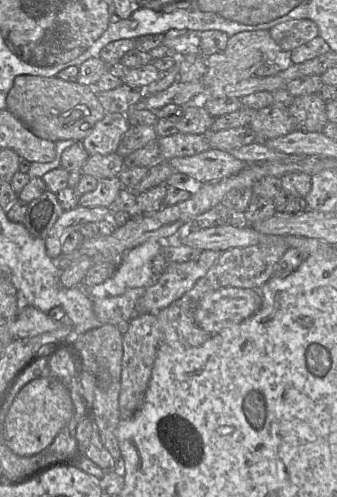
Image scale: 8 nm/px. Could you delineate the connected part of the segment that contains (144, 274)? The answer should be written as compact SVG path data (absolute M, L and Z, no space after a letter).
M150 239L129 250L122 258L115 274L89 290L92 299L120 296L126 291L148 287L156 276L152 270L153 258L162 252L164 241Z

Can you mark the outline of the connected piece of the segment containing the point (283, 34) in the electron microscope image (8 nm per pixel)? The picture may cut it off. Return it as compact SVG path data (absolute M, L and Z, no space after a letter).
M309 19L288 20L272 27L269 32L280 47L282 57L319 35L317 24Z

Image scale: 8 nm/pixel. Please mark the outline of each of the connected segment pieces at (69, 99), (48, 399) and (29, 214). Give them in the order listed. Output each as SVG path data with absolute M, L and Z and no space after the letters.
M57 75L15 77L6 104L7 109L34 135L53 142L69 139L82 142L94 125L106 114L94 87L80 84L76 80L65 81Z
M48 376L26 384L15 397L5 418L4 441L20 457L28 457L47 449L74 415L69 389L58 379Z
M47 189L28 203L22 223L31 235L45 239L63 212L56 193Z

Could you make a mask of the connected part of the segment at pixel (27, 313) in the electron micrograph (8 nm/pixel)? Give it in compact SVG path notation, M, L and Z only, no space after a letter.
M27 305L19 311L16 320L11 326L11 334L15 339L34 337L42 333L51 332L65 322L64 320L52 320L47 314Z

